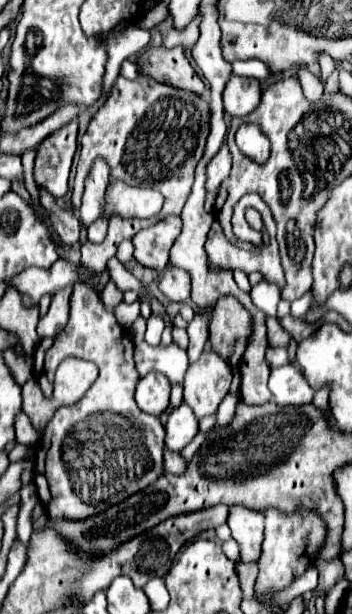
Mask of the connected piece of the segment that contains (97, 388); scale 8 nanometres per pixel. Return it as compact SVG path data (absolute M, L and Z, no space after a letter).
M77 284L71 295L69 323L57 337L43 339L33 353L33 373L45 397L53 395L55 369L63 359L79 357L85 361L93 361L99 367L99 377L95 385L85 393L85 397L81 397L73 405L59 407L41 435L37 463L33 469L33 483L37 487L41 503L45 505L49 521L83 521L87 517L95 517L103 513L103 509L125 501L127 497L131 497L131 493L145 489L163 473L165 429L159 417L143 413L133 399L133 391L139 381L139 373L133 361L133 349L133 341L117 323L113 313L104 308L99 294L89 285Z

